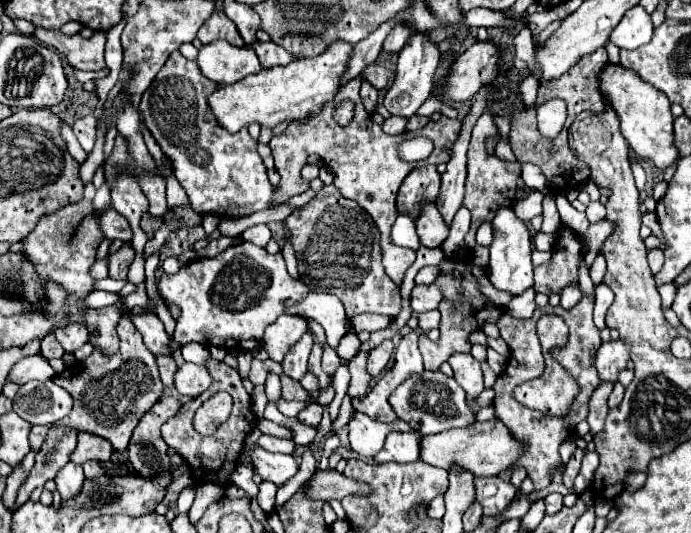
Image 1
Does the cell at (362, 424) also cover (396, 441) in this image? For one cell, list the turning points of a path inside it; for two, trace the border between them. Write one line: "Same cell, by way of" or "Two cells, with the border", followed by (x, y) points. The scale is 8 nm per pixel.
Two cells, with the border (371, 460), (383, 448), (385, 440), (391, 432), (418, 433)

